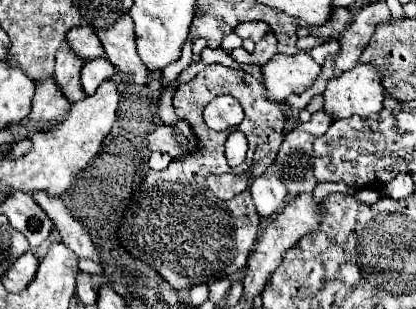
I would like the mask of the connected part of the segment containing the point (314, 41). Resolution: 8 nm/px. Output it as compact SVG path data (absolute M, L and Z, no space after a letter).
M308 34L306 37L302 37L297 41L296 47L302 51L309 51L313 47L323 44L325 39L323 37L317 37L317 35Z

